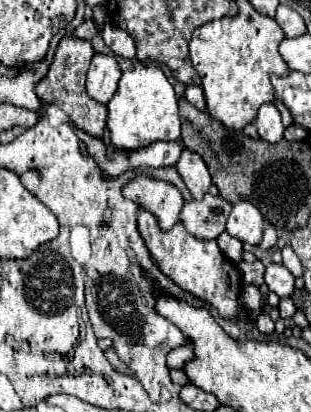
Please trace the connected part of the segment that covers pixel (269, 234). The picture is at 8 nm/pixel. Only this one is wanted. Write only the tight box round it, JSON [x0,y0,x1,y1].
[259,224,277,250]

